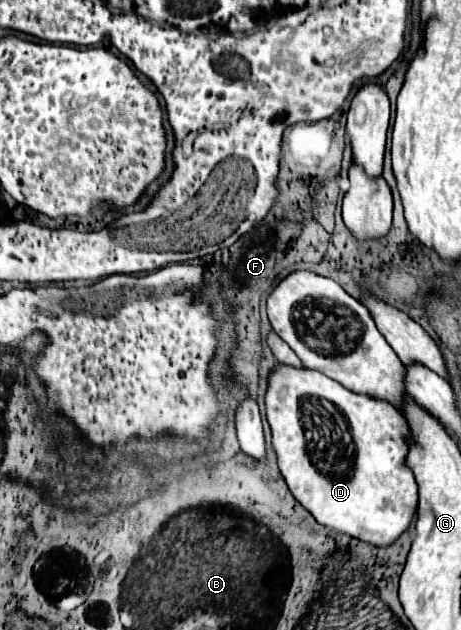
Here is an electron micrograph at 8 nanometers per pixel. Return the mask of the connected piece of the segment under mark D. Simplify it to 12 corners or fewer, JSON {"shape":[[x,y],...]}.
{"shape":[[276,362],[280,474],[320,524],[374,546],[418,488],[394,406]]}

